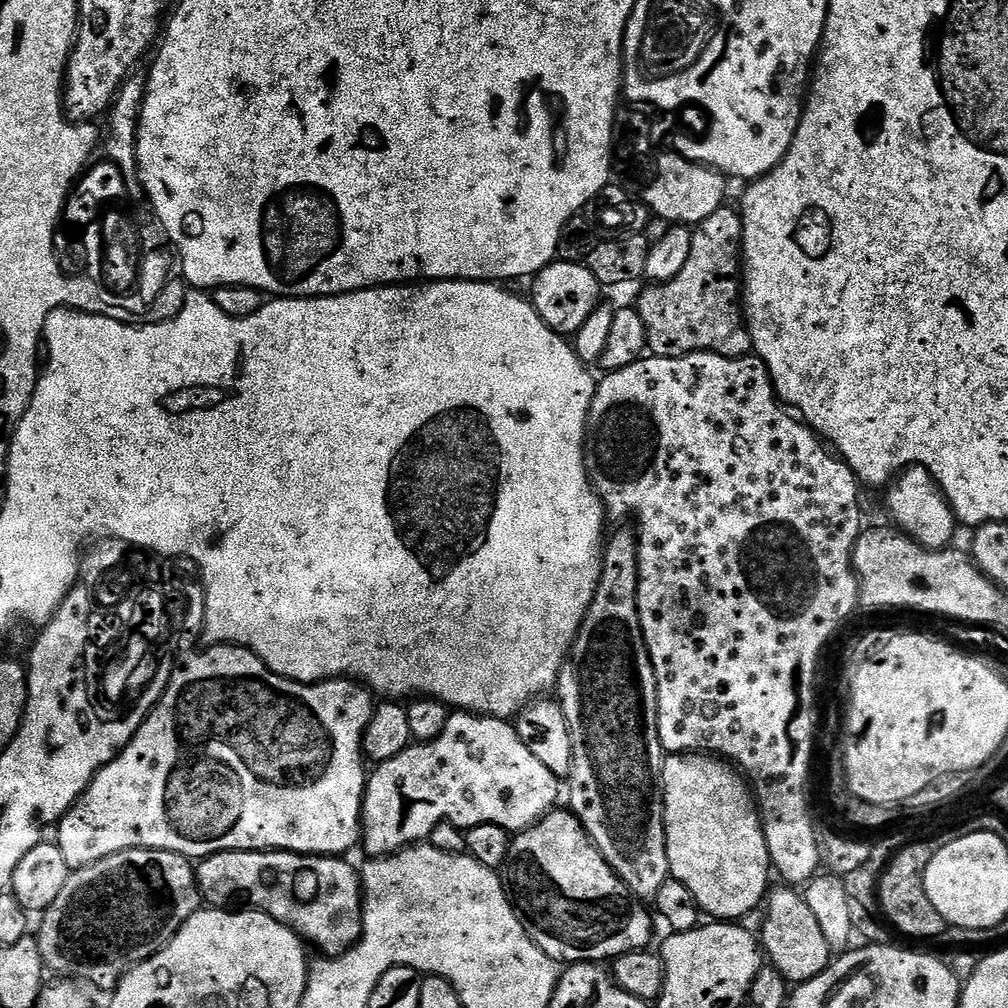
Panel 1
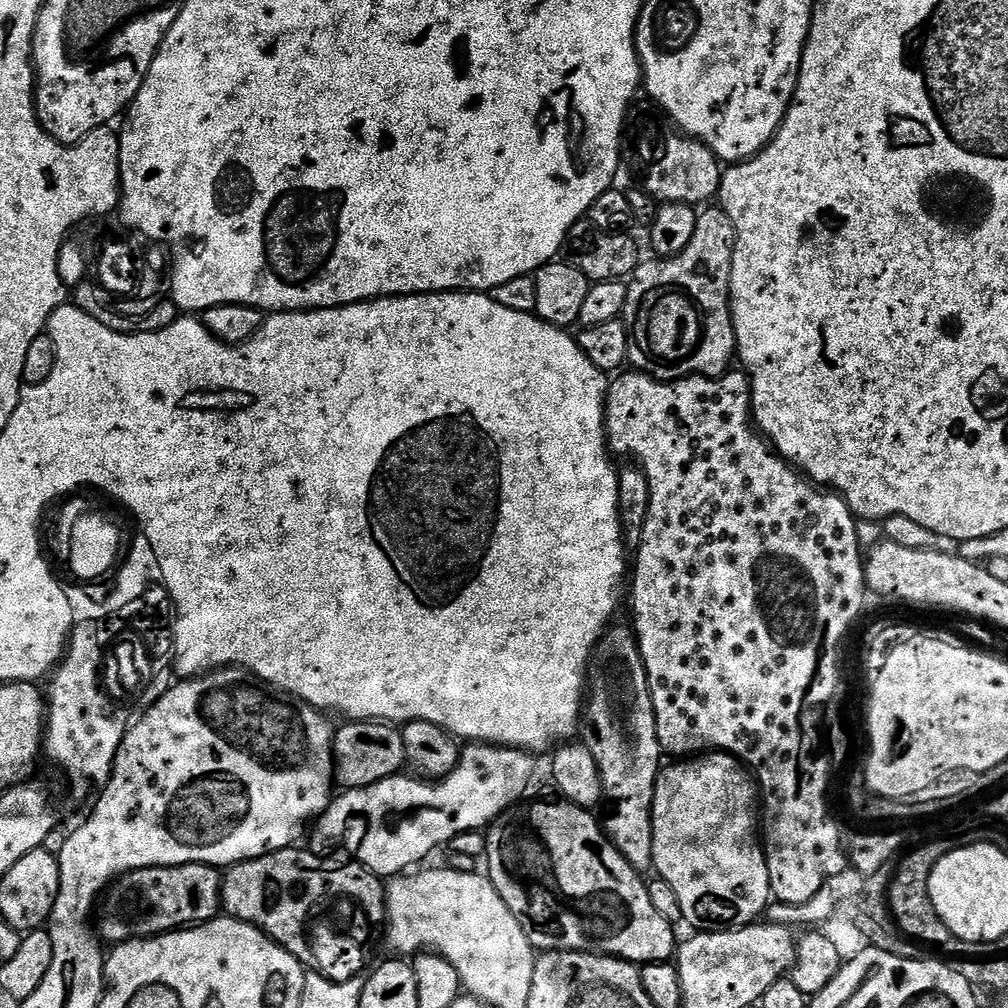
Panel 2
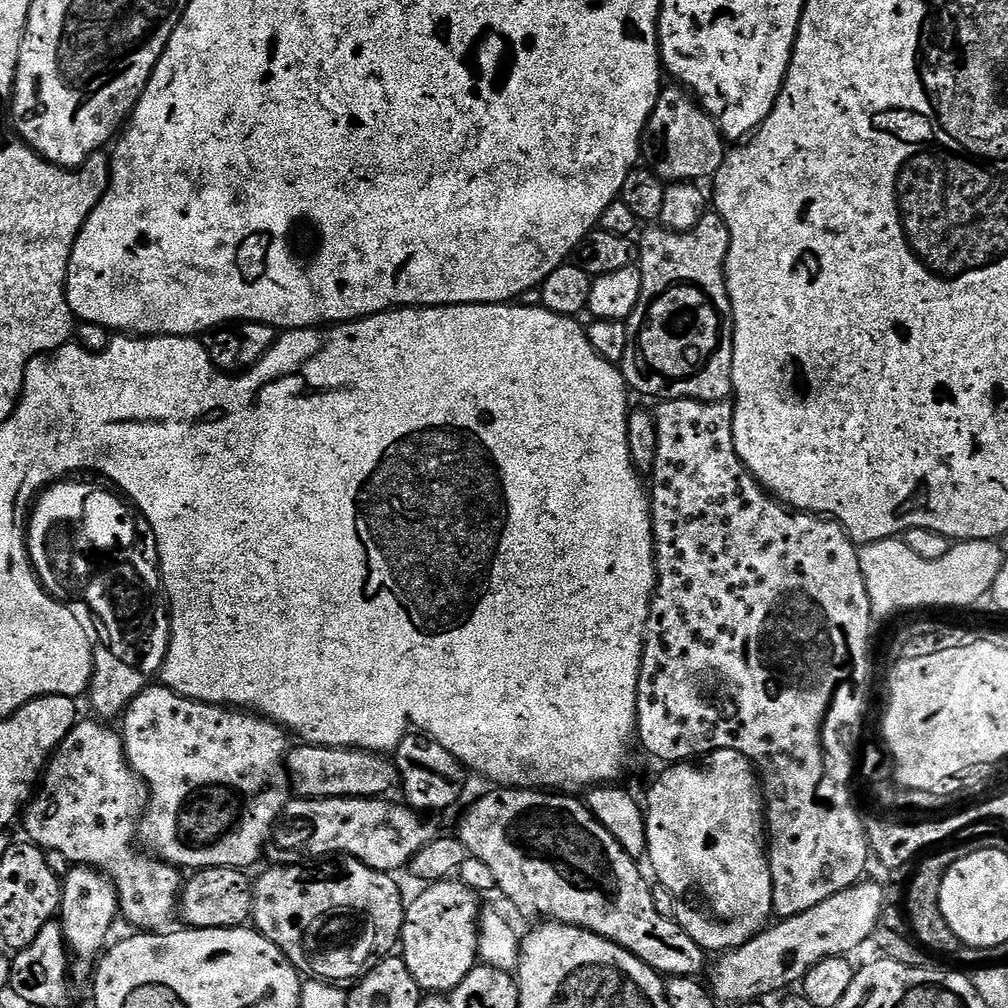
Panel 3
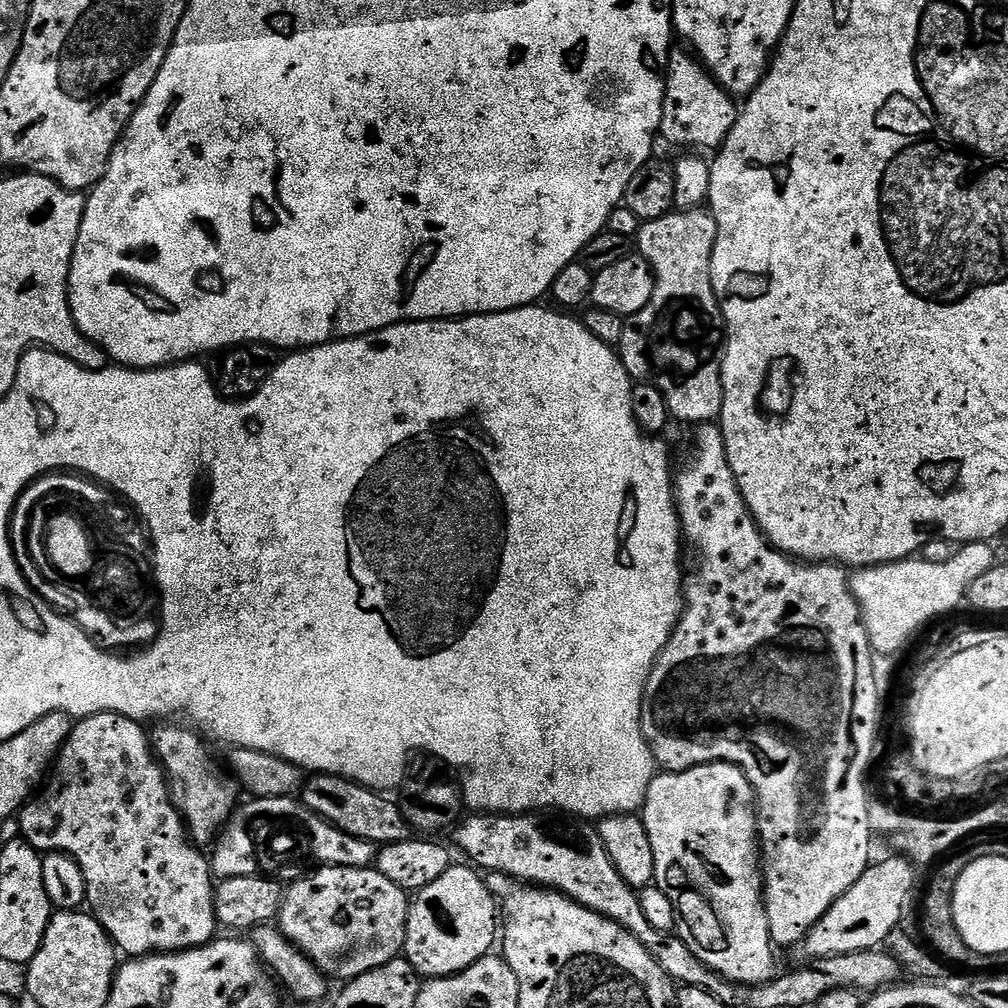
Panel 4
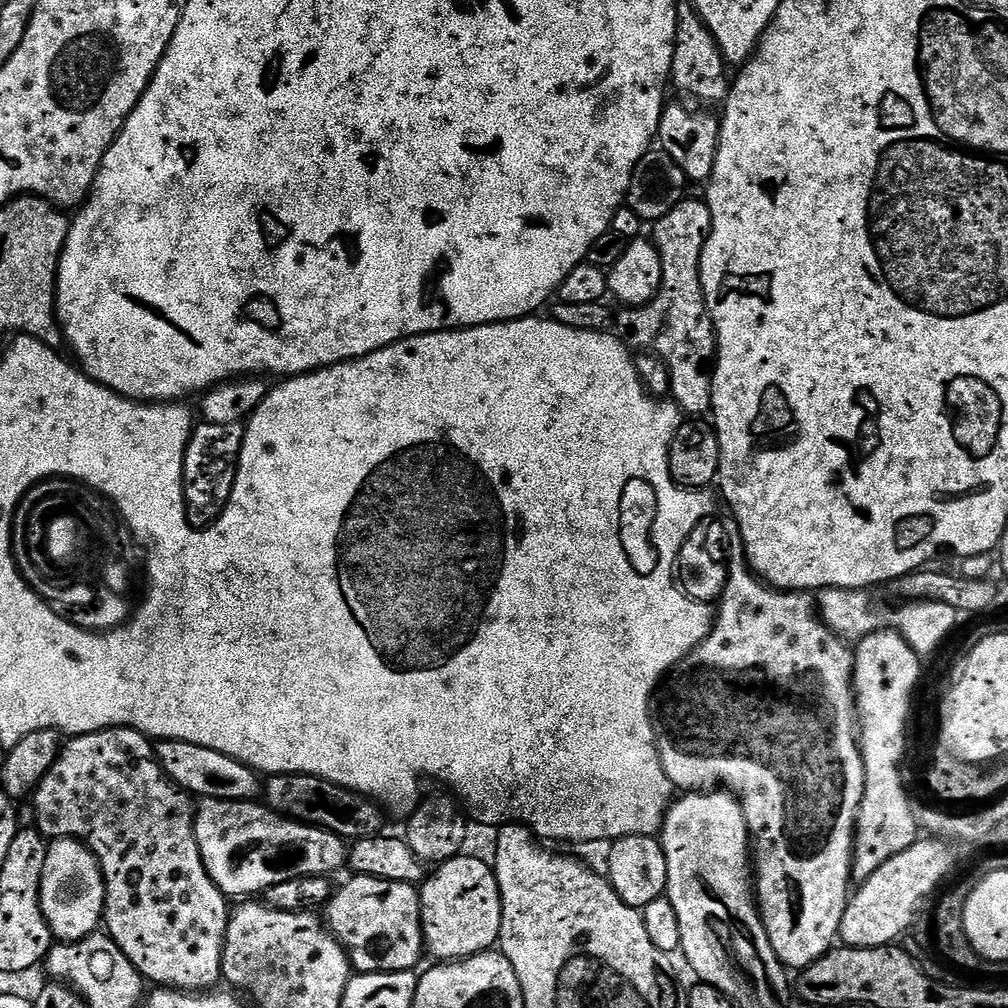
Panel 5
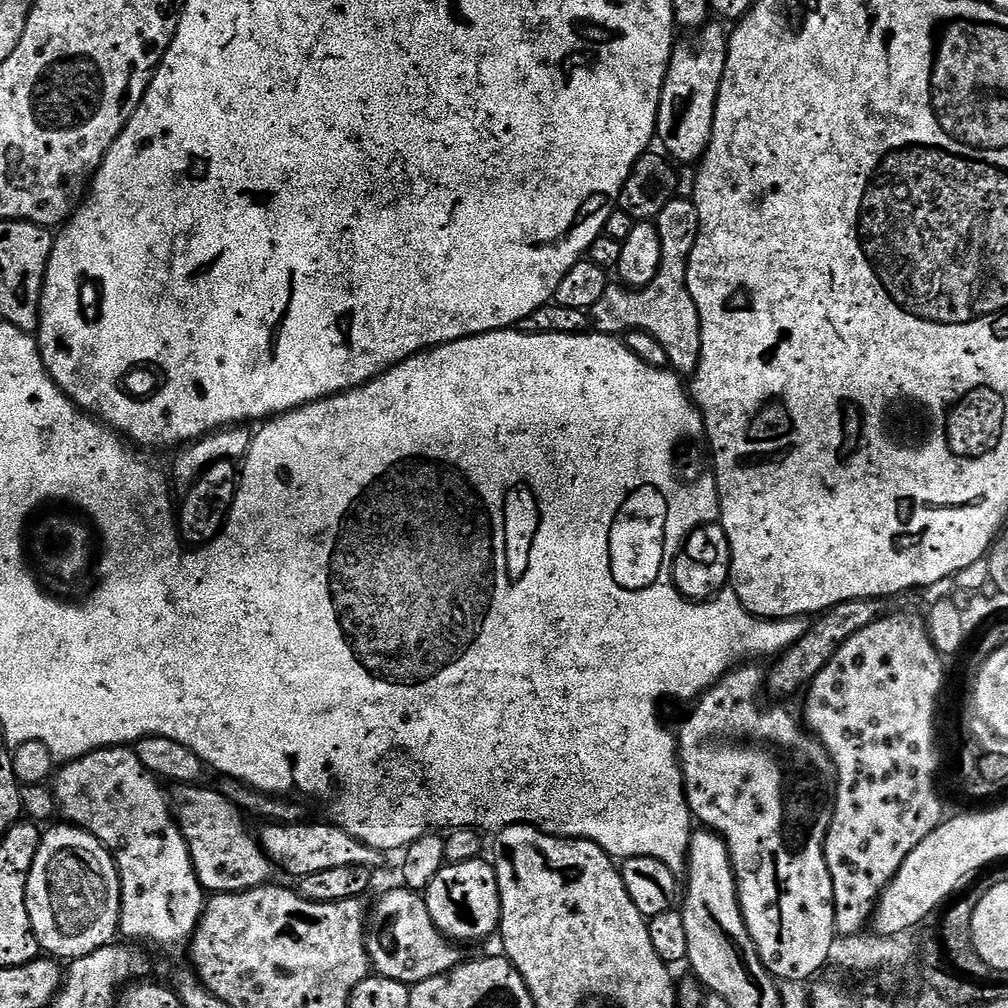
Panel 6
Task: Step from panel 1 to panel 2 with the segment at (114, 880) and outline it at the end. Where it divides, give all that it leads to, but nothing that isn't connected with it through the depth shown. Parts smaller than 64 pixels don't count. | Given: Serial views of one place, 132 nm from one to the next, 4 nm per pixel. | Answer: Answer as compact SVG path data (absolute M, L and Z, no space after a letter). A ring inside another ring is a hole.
M210 864L135 868L132 872L124 873L107 889L102 900L104 917L100 924L98 920L99 935L105 941L108 939L109 945L115 946L137 938L162 936L165 932L175 932L217 919L222 908L221 883L221 873Z

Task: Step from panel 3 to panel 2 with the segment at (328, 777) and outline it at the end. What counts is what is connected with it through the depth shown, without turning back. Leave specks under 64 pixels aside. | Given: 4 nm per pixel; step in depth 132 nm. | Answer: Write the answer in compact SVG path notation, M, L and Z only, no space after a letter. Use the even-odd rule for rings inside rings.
M353 720L339 725L332 737L332 759L334 776L344 783L345 789L365 788L387 776L395 776L405 767L406 761L400 756L404 747L402 731L387 720Z

